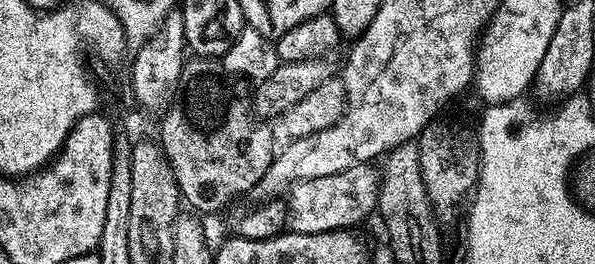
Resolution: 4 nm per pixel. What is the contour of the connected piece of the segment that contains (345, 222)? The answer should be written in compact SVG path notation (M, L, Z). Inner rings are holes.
M371 163L355 164L350 166L350 170L326 174L326 178L314 178L293 184L287 197L291 231L318 234L355 229L355 224L362 223L371 212L373 214L377 211L381 173L372 168L375 167Z

